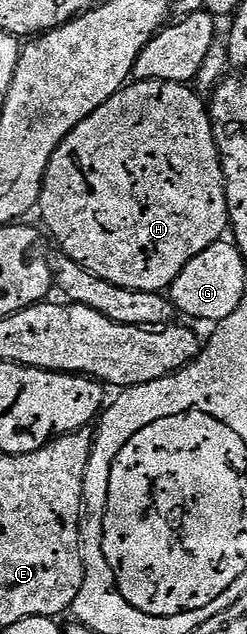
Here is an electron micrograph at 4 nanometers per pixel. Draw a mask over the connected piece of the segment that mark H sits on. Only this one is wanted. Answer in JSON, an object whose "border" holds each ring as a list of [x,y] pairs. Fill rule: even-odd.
{"border":[[[134,81],[117,91],[100,109],[96,109],[52,153],[48,161],[48,169],[42,178],[42,196],[38,198],[38,207],[42,211],[42,219],[46,222],[45,230],[54,234],[56,242],[62,246],[62,255],[74,263],[79,263],[96,277],[104,281],[112,281],[112,285],[120,285],[124,289],[137,291],[165,292],[176,281],[180,269],[192,261],[208,245],[219,242],[222,234],[227,234],[230,214],[226,204],[226,178],[222,175],[222,157],[218,154],[218,146],[214,140],[214,125],[210,122],[210,112],[207,104],[197,95],[199,92],[193,86],[184,83],[169,83],[168,81]]]}

